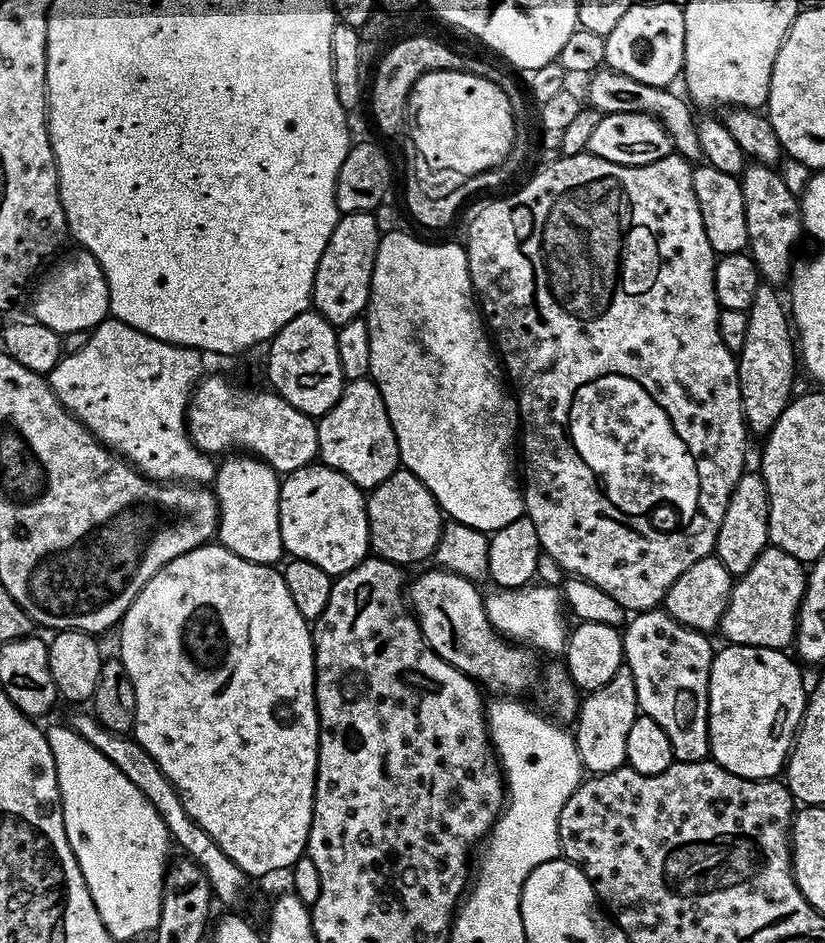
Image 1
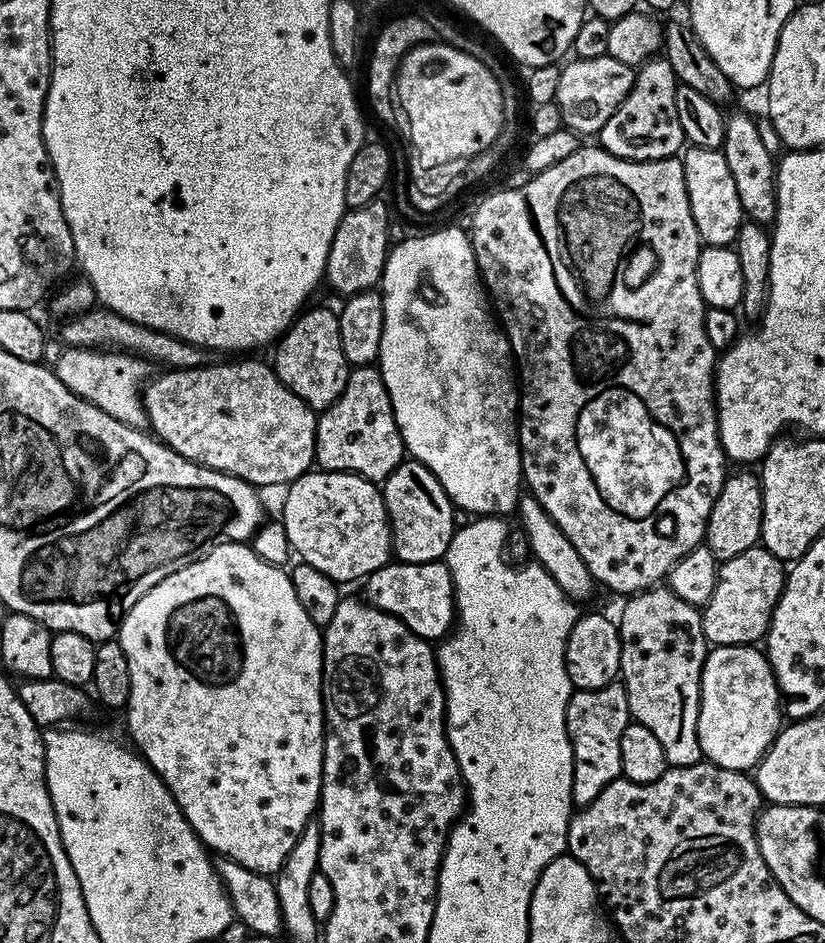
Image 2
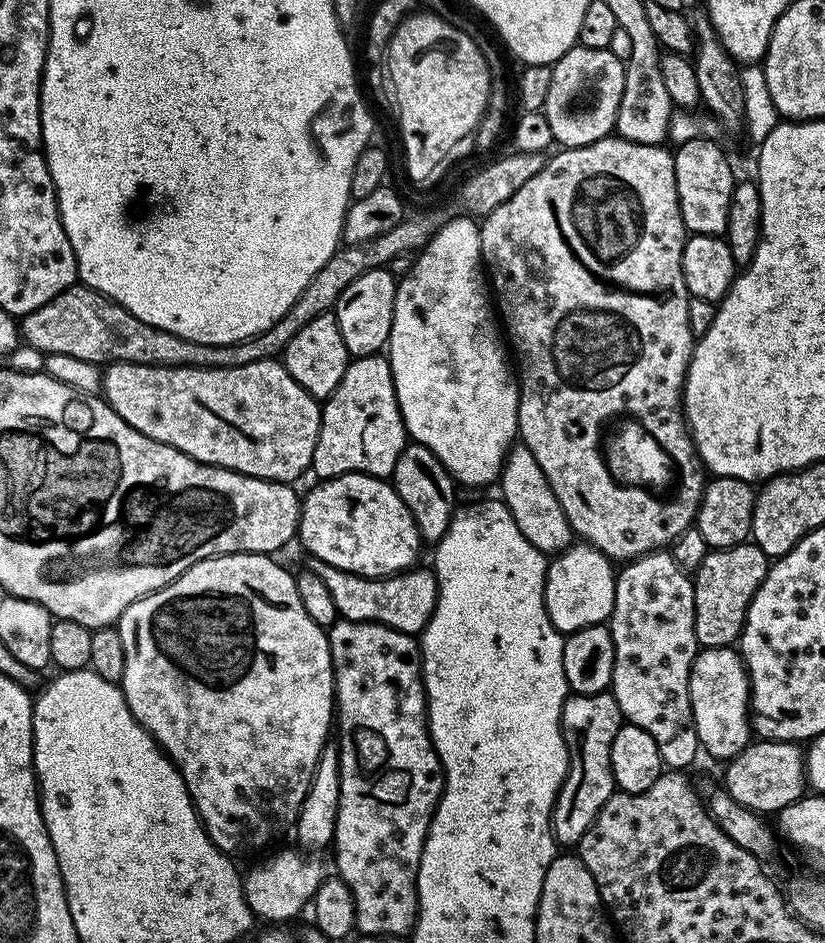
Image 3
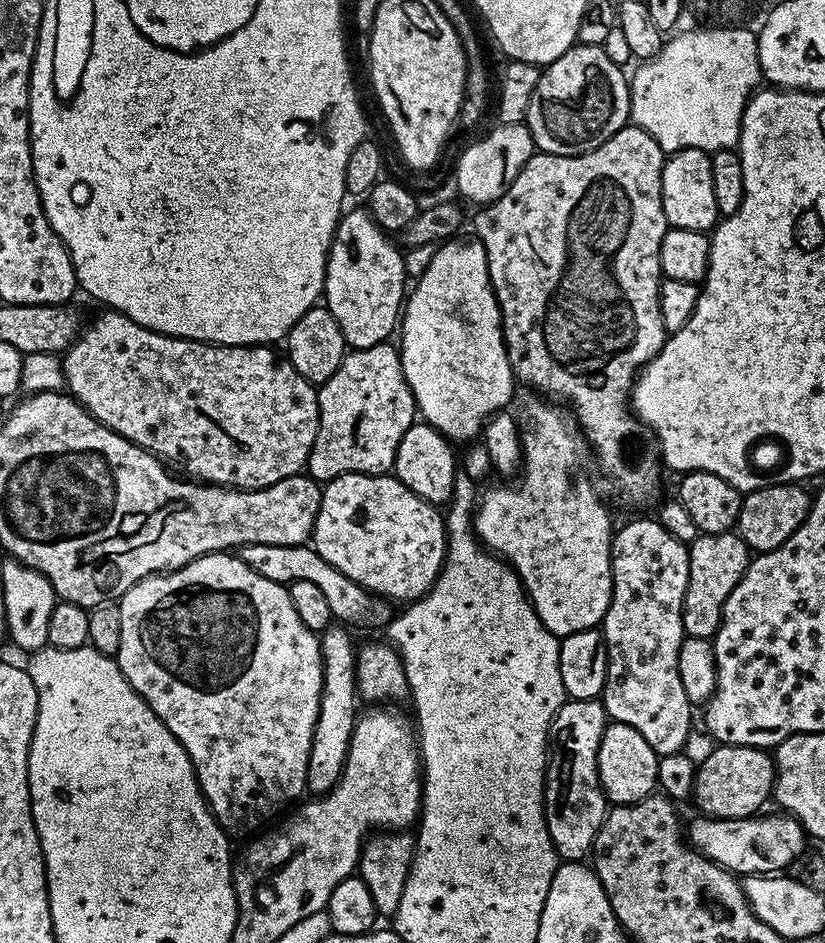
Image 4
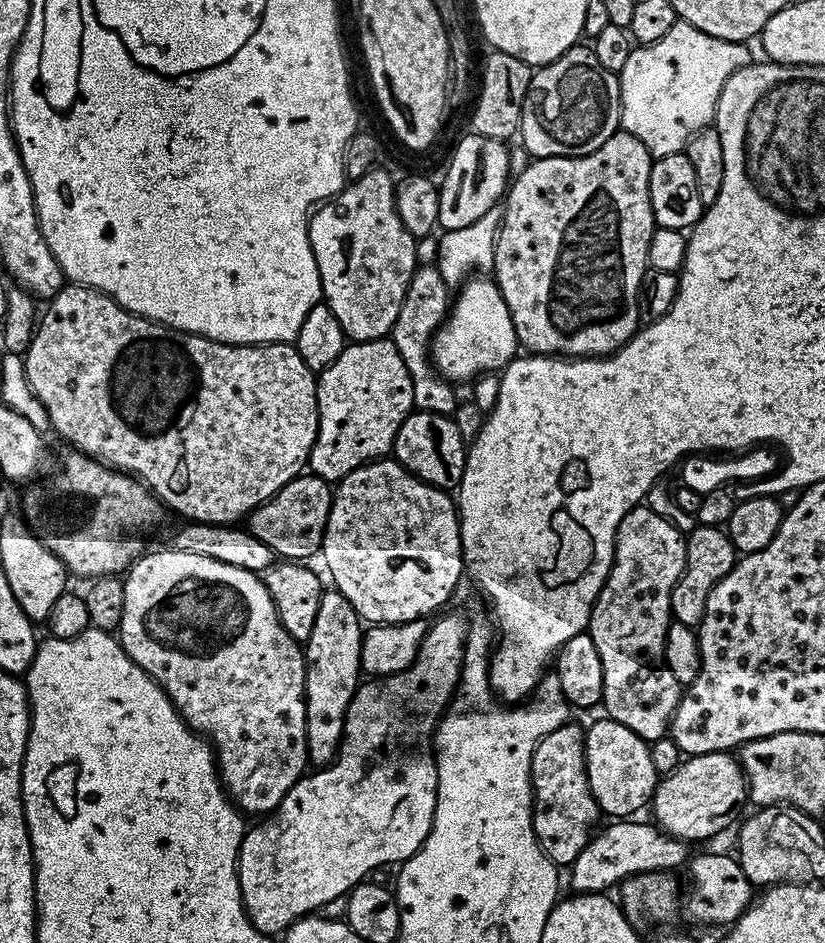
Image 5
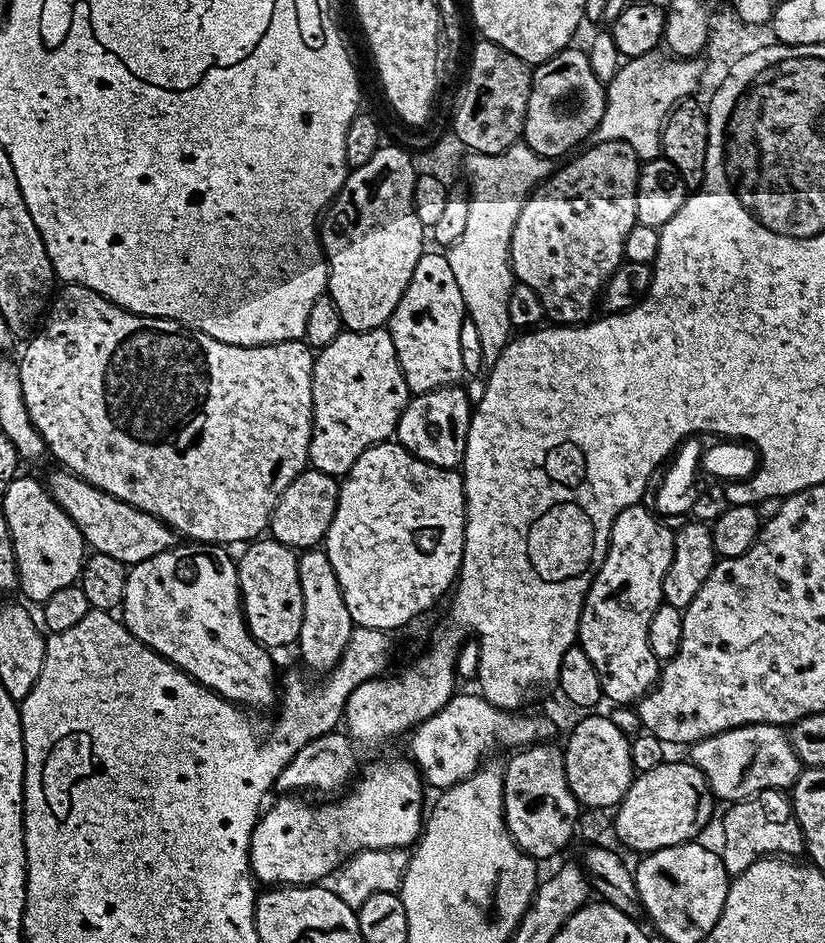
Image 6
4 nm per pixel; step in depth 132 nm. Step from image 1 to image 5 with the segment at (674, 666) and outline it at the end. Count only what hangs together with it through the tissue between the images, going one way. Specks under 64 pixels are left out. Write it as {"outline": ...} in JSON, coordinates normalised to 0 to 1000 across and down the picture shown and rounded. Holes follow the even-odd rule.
{"outline":[[[784,537],[765,539],[754,549],[747,563],[747,586],[742,593],[742,602],[737,606],[735,617],[718,641],[718,650],[713,656],[712,672],[725,688],[725,698],[730,698],[730,727],[736,762],[754,766],[768,778],[783,786],[806,784],[811,775],[815,759],[824,743],[827,727],[807,706],[807,672],[811,662],[816,661],[812,630],[829,603],[832,583],[830,569],[807,549],[798,549],[793,541]]]}

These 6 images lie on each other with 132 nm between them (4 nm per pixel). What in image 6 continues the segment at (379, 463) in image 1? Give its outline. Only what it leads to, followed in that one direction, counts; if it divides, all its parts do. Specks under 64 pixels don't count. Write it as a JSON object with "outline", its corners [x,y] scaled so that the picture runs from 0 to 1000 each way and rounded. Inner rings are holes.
{"outline":[[[469,347],[442,352],[412,352],[400,367],[382,374],[378,383],[378,468],[373,474],[377,495],[408,507],[416,506],[445,475],[467,470],[479,459],[480,449],[496,423],[492,402],[484,390]]]}

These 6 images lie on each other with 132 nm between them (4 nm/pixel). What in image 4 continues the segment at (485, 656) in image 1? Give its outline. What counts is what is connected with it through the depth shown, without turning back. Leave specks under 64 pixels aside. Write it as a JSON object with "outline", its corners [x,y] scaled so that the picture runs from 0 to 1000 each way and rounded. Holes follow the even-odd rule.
{"outline":[[[372,576],[358,577],[356,579],[332,579],[331,577],[297,577],[290,582],[290,592],[303,600],[318,613],[327,613],[327,617],[337,617],[345,621],[356,617],[381,617],[395,630],[395,638],[400,638],[404,659],[417,664],[433,662],[436,666],[464,667],[478,654],[478,641],[474,636],[467,636],[453,628],[444,627],[434,617],[419,613],[415,604],[400,600],[390,587],[385,587],[382,580]]]}

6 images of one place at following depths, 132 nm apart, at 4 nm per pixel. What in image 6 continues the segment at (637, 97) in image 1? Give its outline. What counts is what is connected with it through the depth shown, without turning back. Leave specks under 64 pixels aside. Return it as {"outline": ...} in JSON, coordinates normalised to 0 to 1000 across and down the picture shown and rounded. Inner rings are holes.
{"outline":[[[698,49],[684,51],[665,64],[661,64],[658,68],[648,69],[645,77],[642,108],[638,112],[638,125],[635,126],[634,152],[640,153],[642,159],[647,159],[653,165],[665,168],[684,164],[687,166],[695,159],[702,158],[730,127],[736,110],[733,92],[733,89],[720,78],[720,74],[715,74],[712,54],[703,52],[702,55]]]}

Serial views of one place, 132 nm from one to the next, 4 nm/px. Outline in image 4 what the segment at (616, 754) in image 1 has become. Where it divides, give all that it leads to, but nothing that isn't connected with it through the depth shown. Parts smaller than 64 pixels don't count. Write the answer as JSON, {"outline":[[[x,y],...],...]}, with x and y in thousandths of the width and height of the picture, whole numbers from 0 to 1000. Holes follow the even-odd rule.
{"outline":[[[685,741],[669,760],[669,775],[664,790],[664,817],[659,821],[659,866],[674,907],[684,914],[703,914],[716,905],[718,894],[732,871],[735,845],[725,821],[725,791],[730,778],[737,773],[739,760],[726,741]]]}

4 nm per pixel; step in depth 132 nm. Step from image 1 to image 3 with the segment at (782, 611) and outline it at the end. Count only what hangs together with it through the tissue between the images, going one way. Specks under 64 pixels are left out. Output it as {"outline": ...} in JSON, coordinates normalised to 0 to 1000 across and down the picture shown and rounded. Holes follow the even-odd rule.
{"outline":[[[915,575],[859,583],[844,601],[841,621],[841,672],[848,687],[880,687],[891,684],[902,667],[909,638],[931,608],[933,592]]]}

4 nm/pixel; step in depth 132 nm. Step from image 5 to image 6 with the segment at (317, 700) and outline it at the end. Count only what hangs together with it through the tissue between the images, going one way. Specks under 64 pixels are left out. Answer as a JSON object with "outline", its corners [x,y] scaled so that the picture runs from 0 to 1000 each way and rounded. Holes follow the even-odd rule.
{"outline":[[[368,583],[362,586],[364,599],[361,609],[366,617],[366,668],[361,680],[364,696],[373,708],[379,708],[387,715],[396,715],[407,707],[415,698],[419,685],[427,676],[429,665],[424,655],[424,647],[419,647],[419,634],[415,634],[415,626],[410,621],[410,609],[405,609],[405,600],[400,600],[400,592],[390,583]]]}

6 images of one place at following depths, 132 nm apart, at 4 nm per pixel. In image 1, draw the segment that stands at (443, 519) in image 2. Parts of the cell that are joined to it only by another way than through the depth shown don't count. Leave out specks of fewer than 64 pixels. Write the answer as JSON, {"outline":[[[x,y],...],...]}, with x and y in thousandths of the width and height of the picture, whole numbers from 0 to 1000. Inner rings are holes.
{"outline":[[[481,498],[445,523],[446,575],[450,584],[462,594],[496,600],[525,589],[538,565],[541,548],[526,524],[512,515],[509,508],[493,498]]]}

